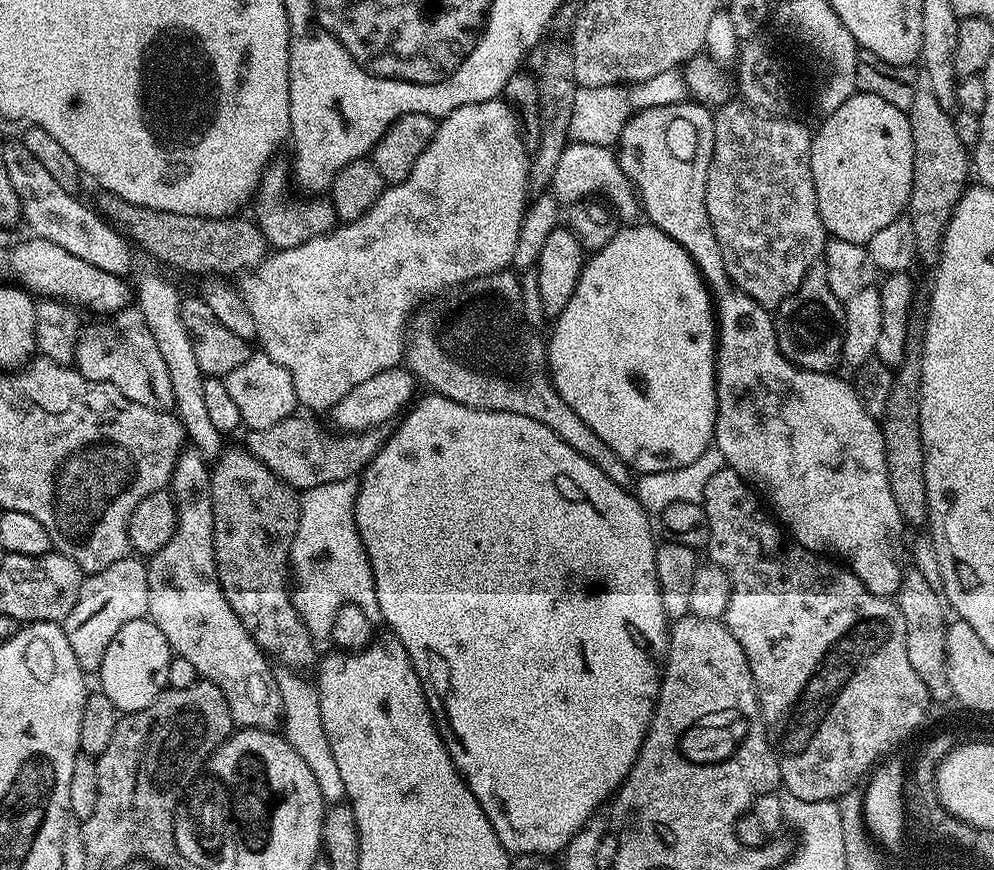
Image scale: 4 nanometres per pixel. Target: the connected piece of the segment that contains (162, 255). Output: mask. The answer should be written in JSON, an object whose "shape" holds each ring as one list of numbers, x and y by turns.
{"shape":[[111,194,101,197,98,208,109,224,119,229,133,245,145,248,164,264,173,264,180,272,212,272,208,274,232,278,257,268,269,255,268,240,259,224,251,219,187,216,131,204]]}

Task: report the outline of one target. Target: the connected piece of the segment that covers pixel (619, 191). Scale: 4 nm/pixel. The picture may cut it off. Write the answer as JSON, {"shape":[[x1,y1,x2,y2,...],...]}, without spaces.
{"shape":[[569,143,568,147,562,150,562,158,558,158,558,166,554,169,550,192,564,206,577,204,579,200,587,200,592,197,603,198,615,209,619,219,624,222,635,221,642,212,636,187,626,178,617,153,612,148]]}

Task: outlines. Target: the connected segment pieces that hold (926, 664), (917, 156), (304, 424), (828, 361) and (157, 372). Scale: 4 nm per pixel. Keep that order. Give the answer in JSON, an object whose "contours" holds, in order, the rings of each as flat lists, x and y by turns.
{"contours":[[[912,566,905,571,894,599,902,610,902,618,906,618,906,644,910,666,914,667,919,678,926,683,929,699,933,703,950,700,953,695,945,652,950,612,942,593,934,590,934,586,930,586,930,582,926,582,926,578,922,578,919,570]],[[923,70,916,72,914,91,911,93,910,103,907,105,906,111,910,122,910,134,914,142,912,193,908,199,906,215,910,218,910,222,914,222,917,257,932,266,937,263,948,220,952,216,953,210,956,209,957,202,963,198,970,184,968,181,968,176,970,180,970,152,969,149,962,146,962,142,958,138,953,113,944,108,942,102,938,102,938,98,934,98,934,89,930,86,930,74,926,74]],[[300,415,287,416,266,430,249,431,246,441,248,452,254,454,258,462,265,464,275,476,282,478,282,482,297,490,323,484,339,484,341,480,359,477,364,467,376,457,386,439,385,429,380,426,373,426,365,432,337,434,327,427,324,429,318,421,307,420]],[[824,267,811,268,798,290,774,309,781,354,803,371,832,372,835,364,841,363,844,351,844,305,845,301,834,298]],[[129,306,109,315,107,318,97,319,97,324,92,324,80,333,80,340,76,344,76,359,74,367,83,374,87,380,102,382,122,390,130,402,138,402,138,406,153,408,159,412,172,412,175,409,174,382,170,382,170,369,166,361,162,359,162,353,158,351,158,342,154,342,154,334,150,334,150,326,146,326,146,318,140,309]]]}

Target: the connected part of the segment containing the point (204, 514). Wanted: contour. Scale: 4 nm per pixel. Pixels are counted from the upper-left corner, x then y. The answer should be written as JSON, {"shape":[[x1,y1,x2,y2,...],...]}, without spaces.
{"shape":[[195,450,181,451,172,471,170,491,176,502,176,529,174,538,162,546,147,561,148,569,148,614,166,634,175,655,186,658,194,666,197,677,209,680,226,698,230,706,232,723,237,729,257,728,275,732,284,719,282,694,278,690,273,665,268,665,269,657,264,649,256,645,256,638,240,624,238,614,226,602,226,594,218,582,216,555,214,554,214,506,212,505,212,473,203,456]]}

